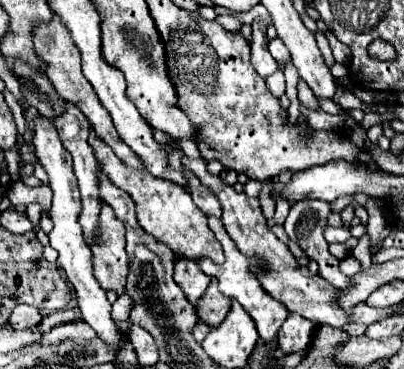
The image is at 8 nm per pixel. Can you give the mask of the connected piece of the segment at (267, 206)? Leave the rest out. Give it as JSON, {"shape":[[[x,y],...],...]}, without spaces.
{"shape":[[[265,181],[265,183],[263,183],[263,191],[261,191],[261,195],[259,195],[259,201],[261,201],[263,217],[271,223],[273,213],[275,213],[275,203],[273,203],[273,199],[269,197],[269,185],[273,185],[273,181]]]}

